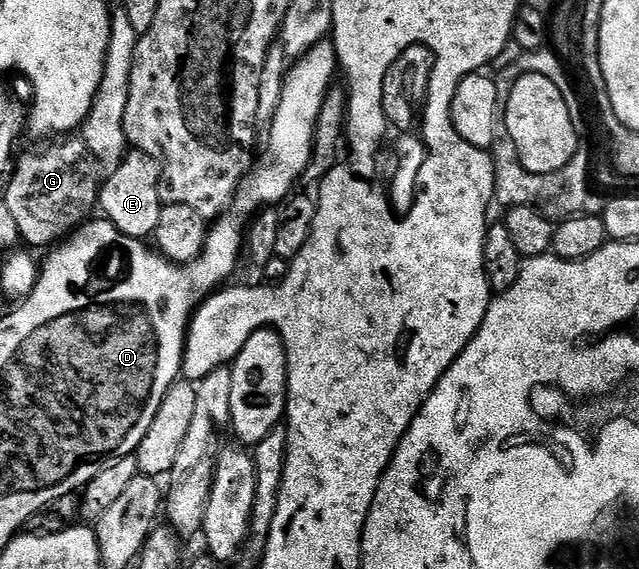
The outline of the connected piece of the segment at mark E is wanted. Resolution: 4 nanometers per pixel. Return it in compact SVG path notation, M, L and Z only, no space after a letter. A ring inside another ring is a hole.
M130 151L125 159L104 177L99 208L104 219L110 220L123 234L138 238L149 238L159 226L163 205L163 177L161 168L147 154Z

